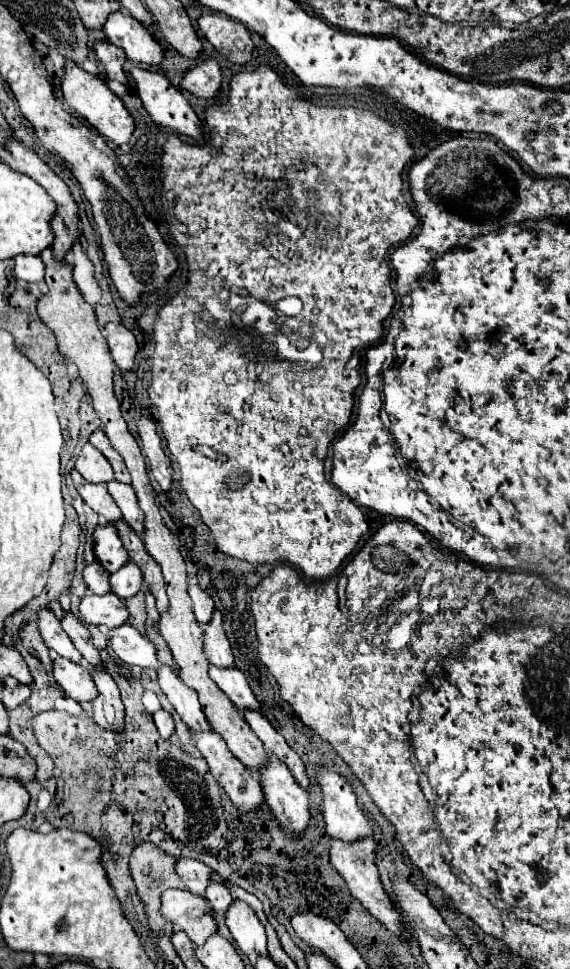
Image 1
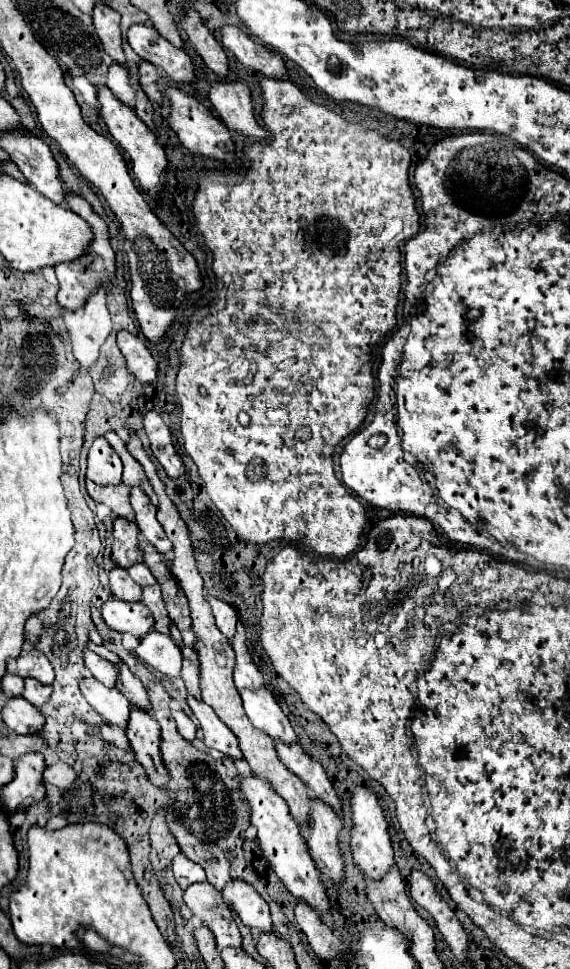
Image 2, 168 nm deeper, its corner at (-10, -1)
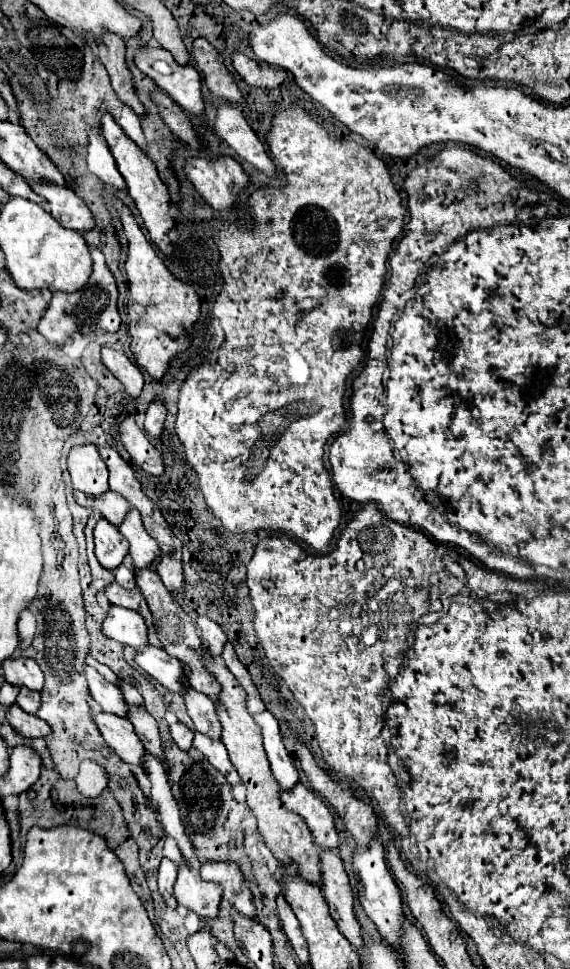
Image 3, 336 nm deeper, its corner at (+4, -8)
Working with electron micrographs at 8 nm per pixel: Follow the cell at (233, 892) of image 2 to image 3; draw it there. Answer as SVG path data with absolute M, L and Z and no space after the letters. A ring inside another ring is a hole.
M202 862L200 866L200 876L204 880L214 880L222 884L224 888L224 898L244 916L254 918L256 916L256 906L254 906L254 896L252 890L246 884L244 874L234 862Z

